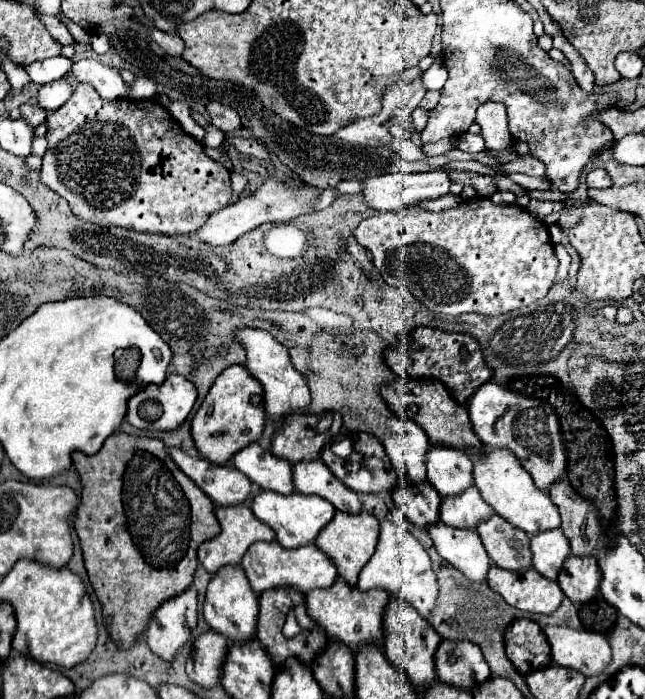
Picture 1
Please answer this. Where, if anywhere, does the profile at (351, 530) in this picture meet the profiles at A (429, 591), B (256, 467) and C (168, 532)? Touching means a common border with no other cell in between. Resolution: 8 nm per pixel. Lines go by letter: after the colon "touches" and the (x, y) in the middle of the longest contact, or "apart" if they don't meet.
A: touches (372, 554)
B: apart
C: apart

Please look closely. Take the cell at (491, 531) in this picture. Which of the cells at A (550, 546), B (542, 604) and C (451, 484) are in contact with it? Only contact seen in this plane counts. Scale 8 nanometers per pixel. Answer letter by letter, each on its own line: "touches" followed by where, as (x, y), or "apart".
A: touches (530, 551)
B: touches (510, 570)
C: apart

